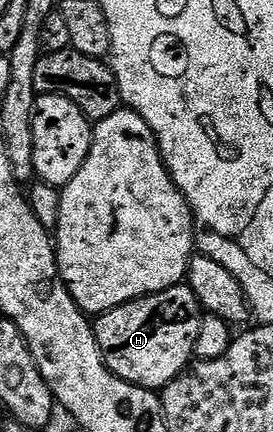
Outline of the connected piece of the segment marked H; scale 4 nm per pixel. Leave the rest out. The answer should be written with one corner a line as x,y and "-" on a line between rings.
179,285
176,287
170,287
167,291
160,292
159,295
145,295
139,299
130,299
127,301
127,303
120,305
116,309
105,311
103,315
97,316
97,318
93,320
94,336
100,345
100,353
108,365
108,369
116,377
120,377
124,381
128,381
137,387
143,387
144,389
158,393
161,392
162,388
166,387
170,382
172,382
185,367
190,366
192,360
195,358
194,346
196,345
197,337
200,334
201,321
203,316
204,310
202,308
202,304
198,302
196,293
194,293
187,285

